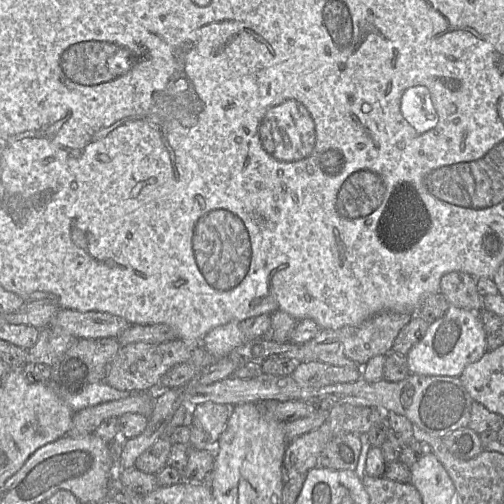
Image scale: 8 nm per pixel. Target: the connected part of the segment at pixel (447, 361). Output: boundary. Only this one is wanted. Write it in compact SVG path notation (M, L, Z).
M450 305L442 318L429 324L425 336L409 351L410 374L459 378L467 365L486 353L486 337L478 313Z

